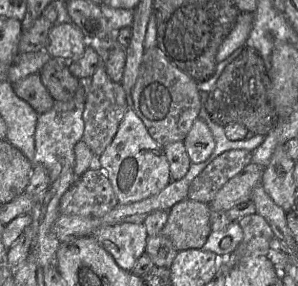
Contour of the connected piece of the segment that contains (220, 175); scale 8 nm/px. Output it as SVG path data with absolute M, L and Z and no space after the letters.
M245 149L225 151L213 159L191 182L188 199L209 204L222 186L252 162L252 152Z

